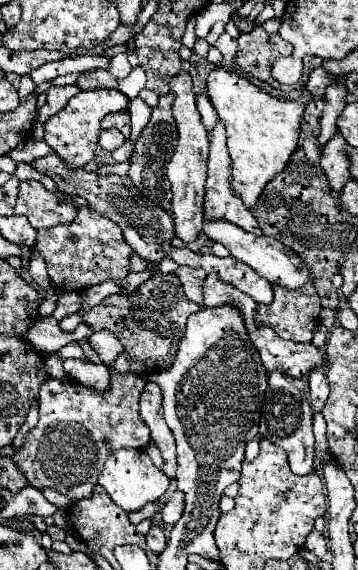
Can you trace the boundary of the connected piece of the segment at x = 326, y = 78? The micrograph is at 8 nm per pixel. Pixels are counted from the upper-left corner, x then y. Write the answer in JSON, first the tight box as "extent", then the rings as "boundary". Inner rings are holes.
{"extent":[306,67,334,99],"boundary":[[[316,67],[316,69],[312,69],[312,73],[308,77],[306,89],[312,95],[312,99],[322,99],[324,97],[324,89],[328,85],[332,85],[332,83],[334,83],[334,77],[328,71],[324,71],[324,67]]]}

